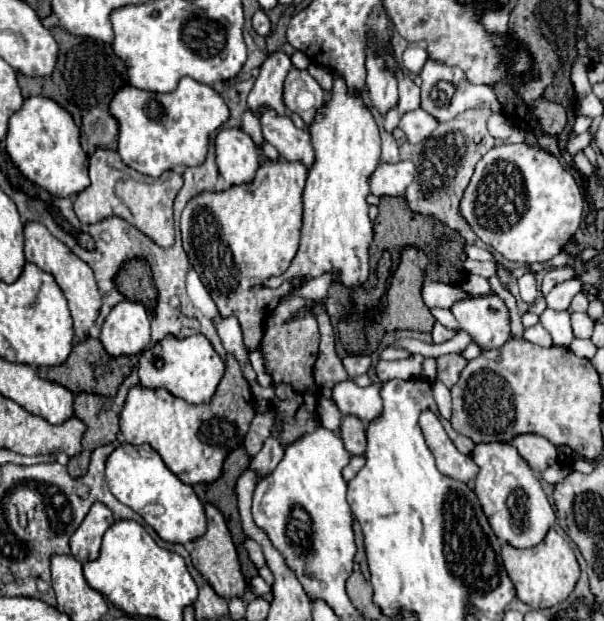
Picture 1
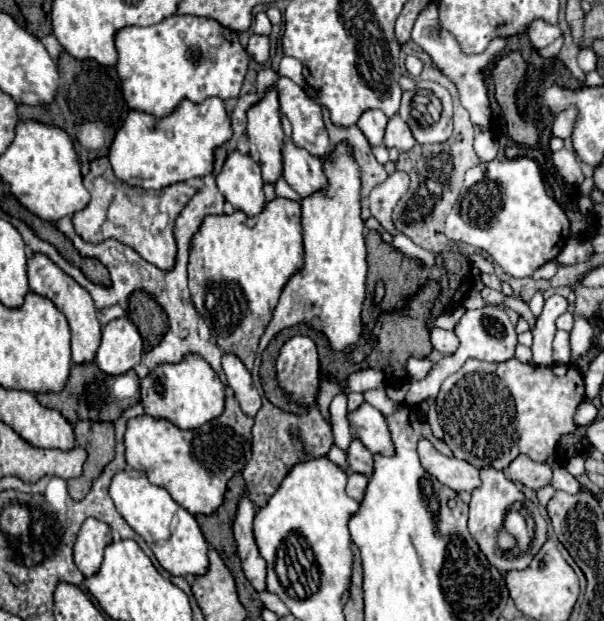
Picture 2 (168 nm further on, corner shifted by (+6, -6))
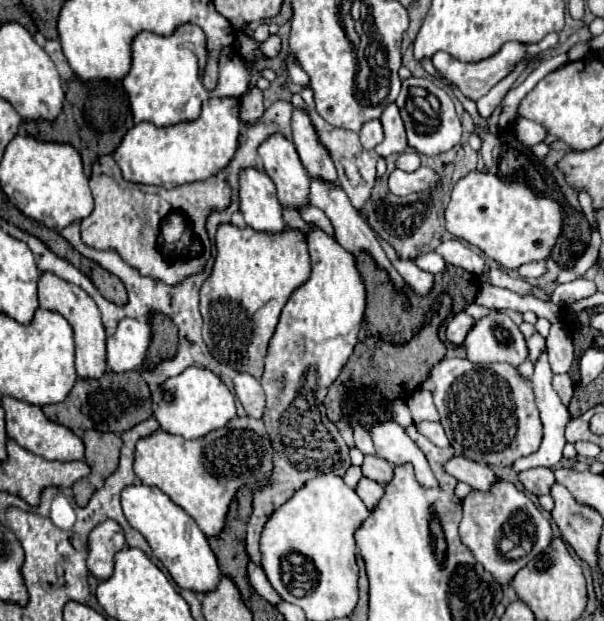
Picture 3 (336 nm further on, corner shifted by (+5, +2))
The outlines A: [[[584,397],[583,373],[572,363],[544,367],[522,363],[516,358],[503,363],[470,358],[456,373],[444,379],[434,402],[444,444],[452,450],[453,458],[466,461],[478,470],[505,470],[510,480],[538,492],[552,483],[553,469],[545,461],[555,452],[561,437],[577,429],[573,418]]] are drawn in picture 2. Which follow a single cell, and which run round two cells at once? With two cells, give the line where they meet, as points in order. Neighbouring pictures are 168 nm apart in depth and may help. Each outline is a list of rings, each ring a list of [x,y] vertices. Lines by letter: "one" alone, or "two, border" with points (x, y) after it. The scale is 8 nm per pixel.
A: two, border (544, 462), (539, 462), (525, 454), (520, 454), (506, 470)

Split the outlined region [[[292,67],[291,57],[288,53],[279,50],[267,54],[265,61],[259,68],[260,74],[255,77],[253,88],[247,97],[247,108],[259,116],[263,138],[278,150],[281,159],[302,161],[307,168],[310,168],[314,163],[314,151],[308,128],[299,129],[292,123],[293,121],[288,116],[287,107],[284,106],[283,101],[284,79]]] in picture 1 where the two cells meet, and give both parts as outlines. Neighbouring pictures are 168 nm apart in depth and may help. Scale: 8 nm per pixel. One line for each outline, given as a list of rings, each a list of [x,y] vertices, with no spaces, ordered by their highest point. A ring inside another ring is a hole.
[[[274,51],[266,56],[260,66],[260,74],[255,77],[253,88],[247,97],[247,108],[259,116],[259,109],[268,105],[280,115],[288,115],[283,101],[283,84],[288,71],[292,69],[292,61],[288,53]]]
[[[268,105],[259,109],[259,121],[263,138],[278,150],[281,159],[302,161],[310,168],[314,163],[314,151],[308,128],[299,129],[290,116],[280,115]]]

